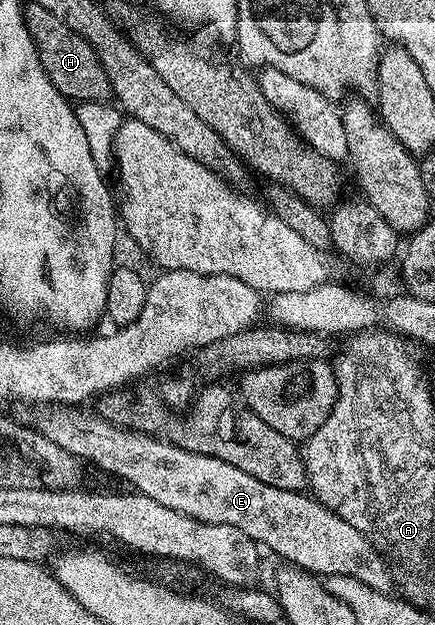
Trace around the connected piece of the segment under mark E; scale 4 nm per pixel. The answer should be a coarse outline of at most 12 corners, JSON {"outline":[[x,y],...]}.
{"outline":[[64,403],[24,422],[139,495],[317,577],[394,586],[312,494]]}

